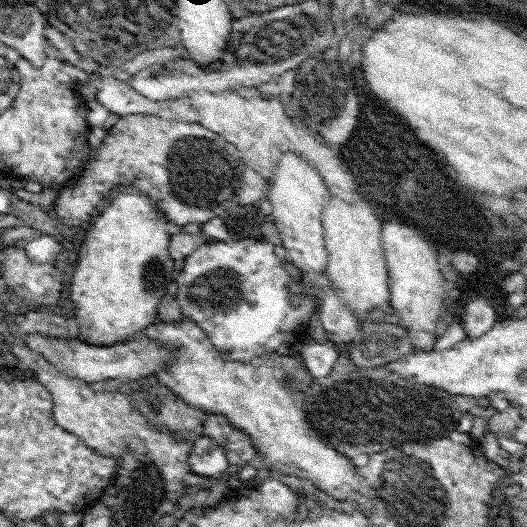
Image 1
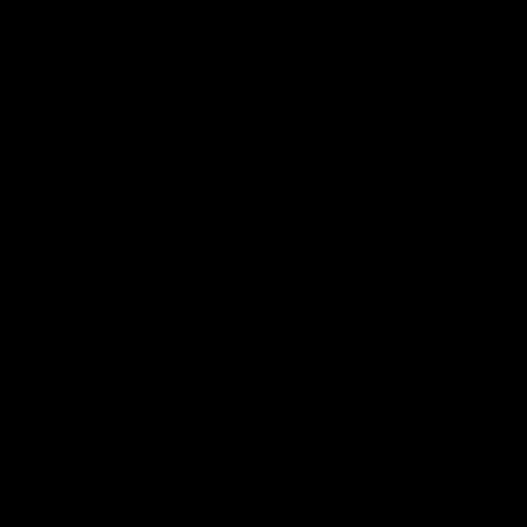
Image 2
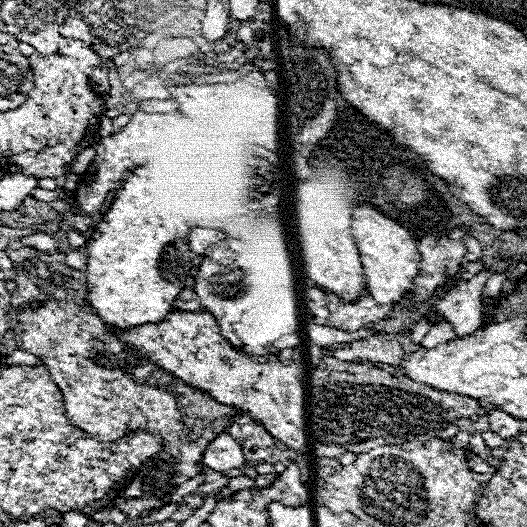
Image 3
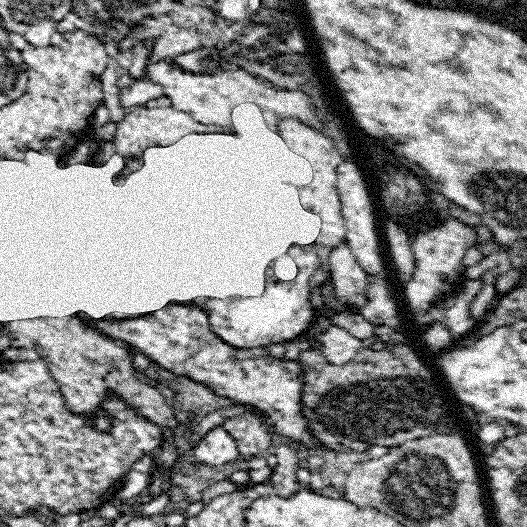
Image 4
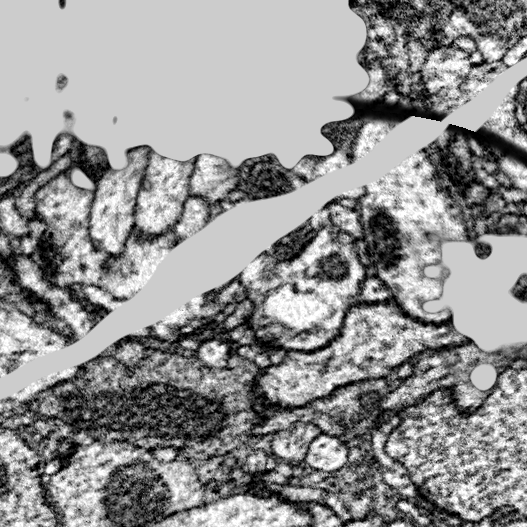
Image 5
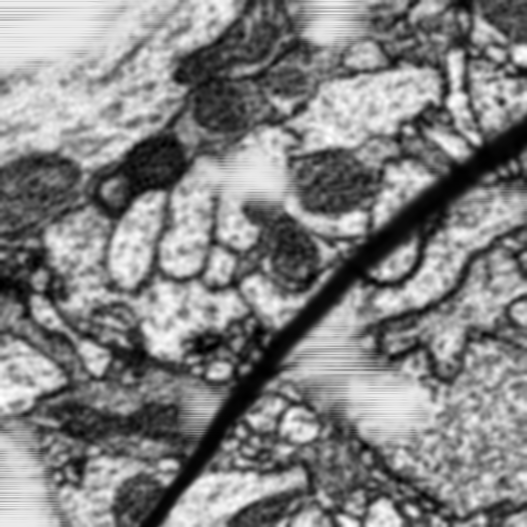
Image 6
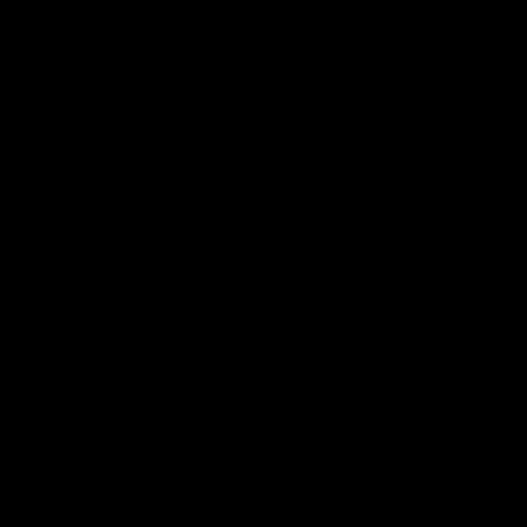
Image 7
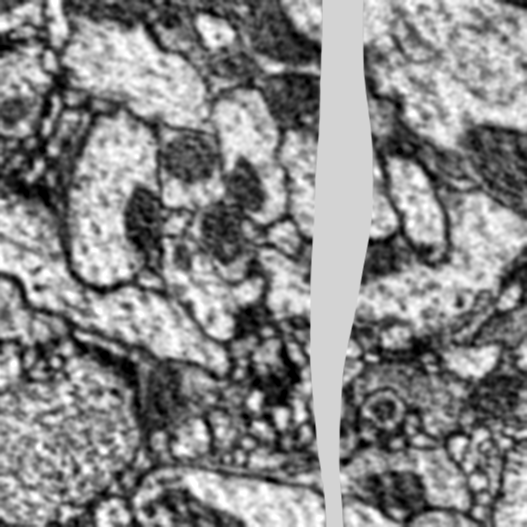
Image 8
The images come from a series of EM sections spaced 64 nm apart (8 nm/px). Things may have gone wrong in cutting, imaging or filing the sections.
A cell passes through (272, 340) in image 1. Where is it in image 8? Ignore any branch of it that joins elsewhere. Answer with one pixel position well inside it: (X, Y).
(189, 272)

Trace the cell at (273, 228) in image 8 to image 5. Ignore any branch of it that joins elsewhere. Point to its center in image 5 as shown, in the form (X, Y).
(195, 214)

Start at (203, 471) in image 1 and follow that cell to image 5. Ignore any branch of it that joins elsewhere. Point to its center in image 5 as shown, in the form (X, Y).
(327, 454)

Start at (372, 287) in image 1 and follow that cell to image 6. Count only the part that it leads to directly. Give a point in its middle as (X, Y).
(182, 250)

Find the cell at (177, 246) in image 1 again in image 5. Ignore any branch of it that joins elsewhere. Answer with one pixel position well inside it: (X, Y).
(348, 220)

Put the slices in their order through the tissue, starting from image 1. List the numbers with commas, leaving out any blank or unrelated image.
1, 3, 4, 5, 6, 8

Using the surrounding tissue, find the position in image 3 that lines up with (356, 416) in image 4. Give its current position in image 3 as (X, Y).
(326, 421)

